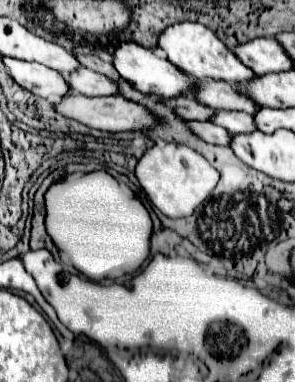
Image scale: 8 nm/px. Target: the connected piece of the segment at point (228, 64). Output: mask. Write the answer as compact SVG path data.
M176 23L164 29L160 35L158 47L166 53L166 57L176 65L182 67L194 81L226 81L226 83L246 83L254 79L254 71L246 67L208 27L200 23Z

